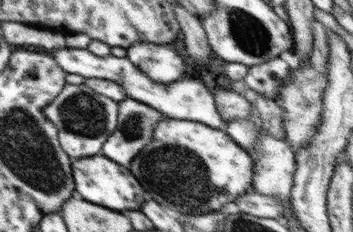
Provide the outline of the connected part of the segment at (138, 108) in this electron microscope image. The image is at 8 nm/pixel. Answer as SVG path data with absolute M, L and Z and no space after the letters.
M127 97L124 101L120 101L116 130L106 138L100 154L128 168L130 161L132 161L138 153L141 153L146 145L151 143L152 138L154 138L154 125L156 125L156 122L160 122L162 118L166 118L164 114L161 114L159 111L156 111L156 109L134 98Z

